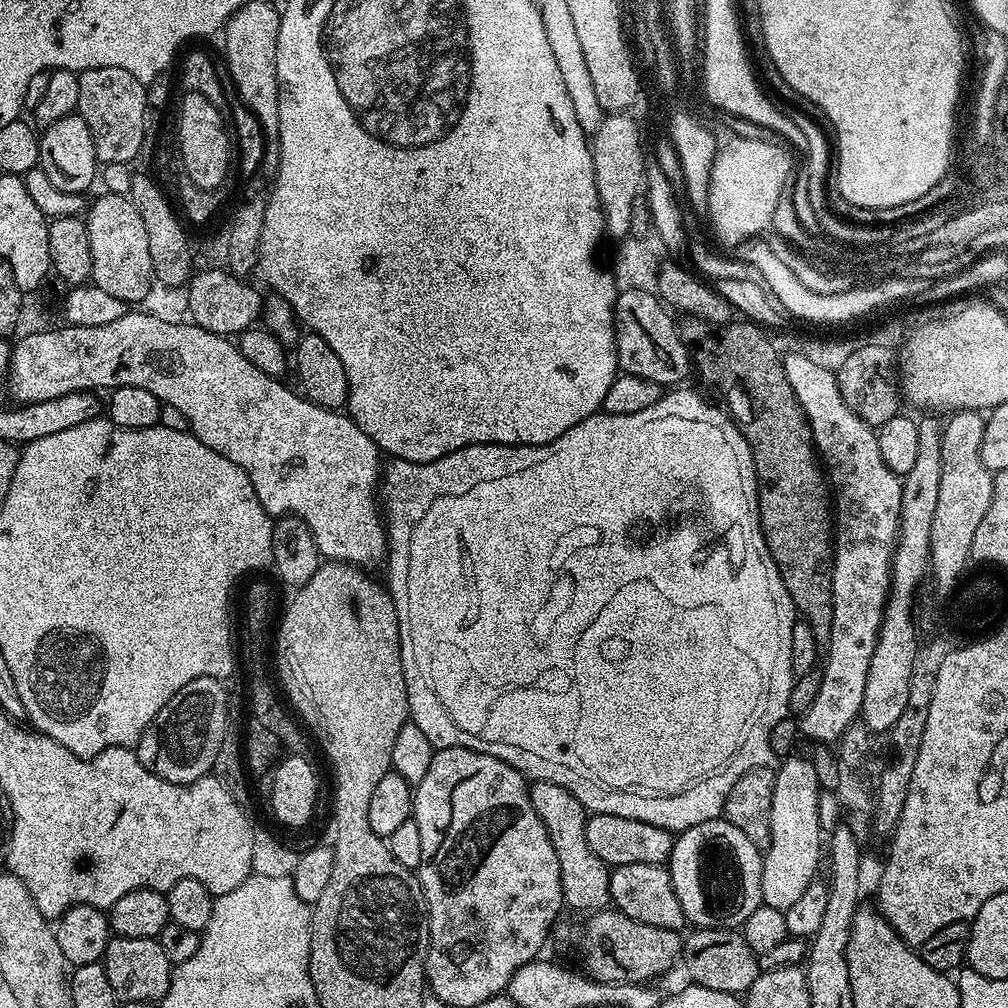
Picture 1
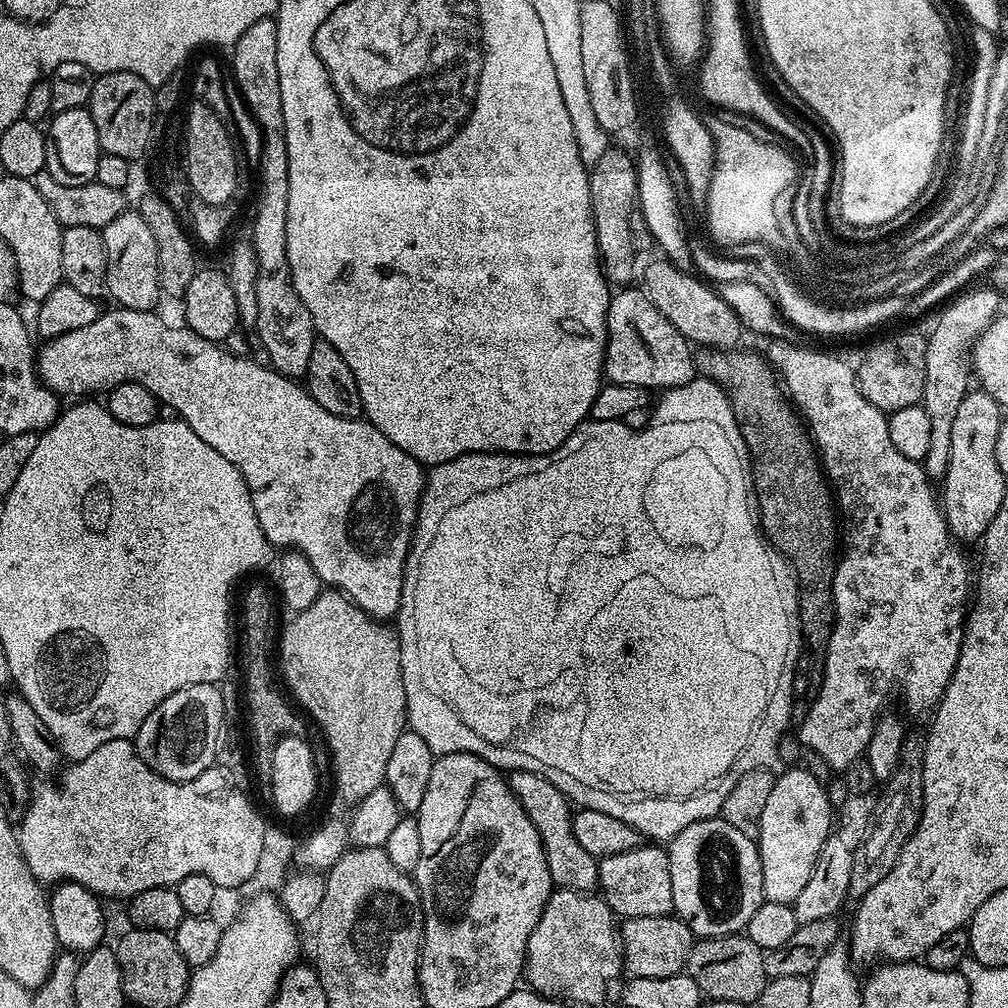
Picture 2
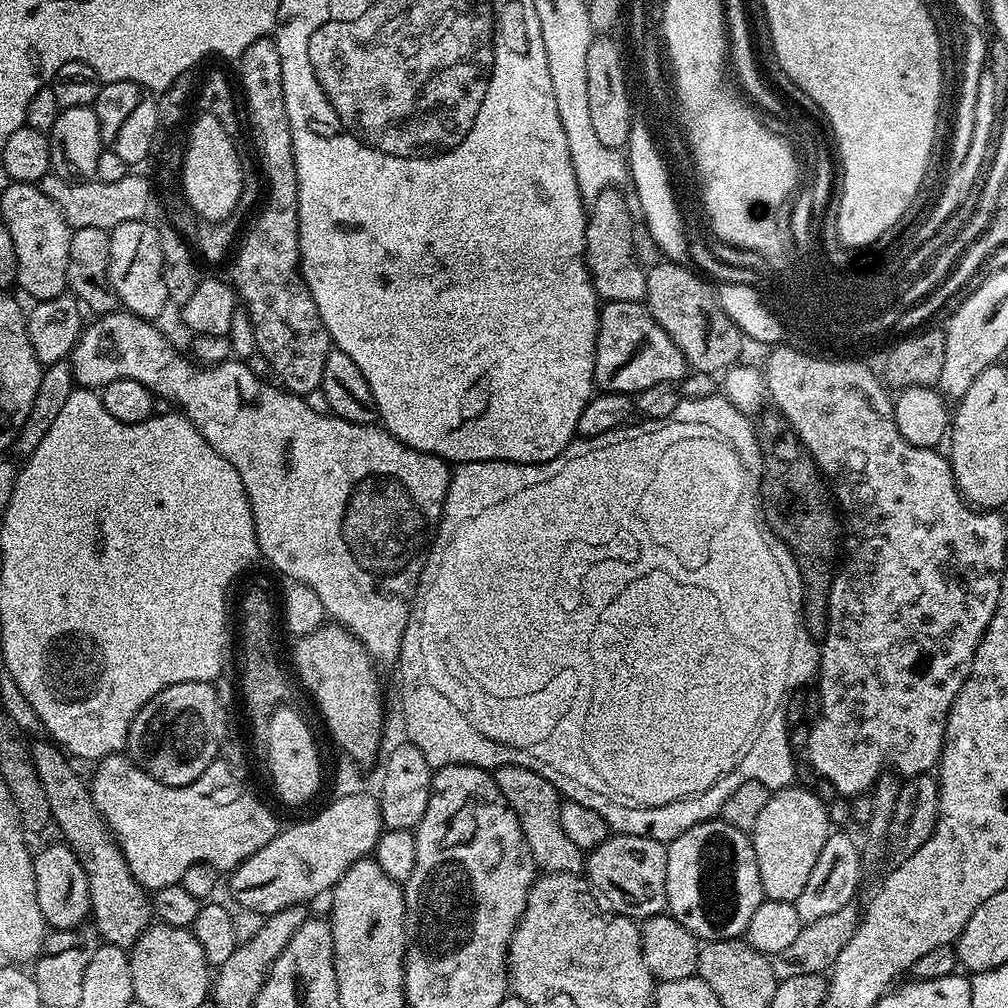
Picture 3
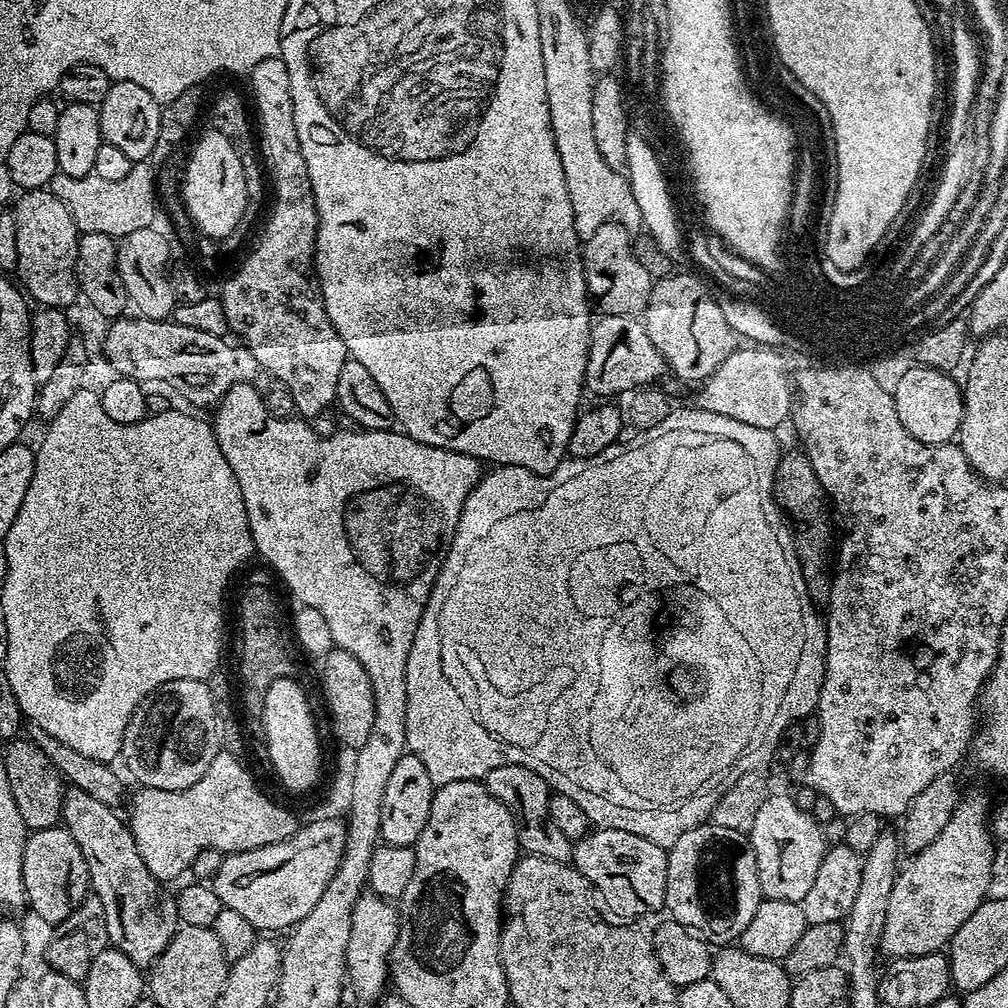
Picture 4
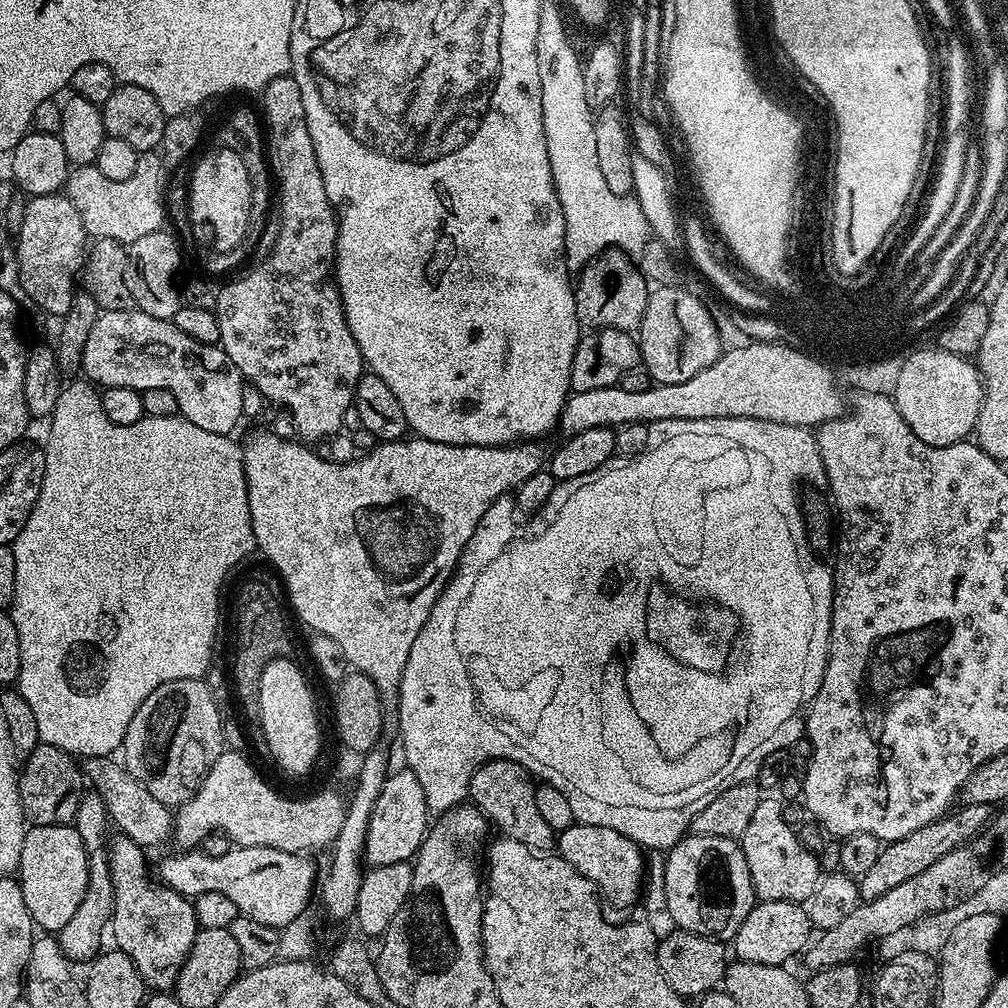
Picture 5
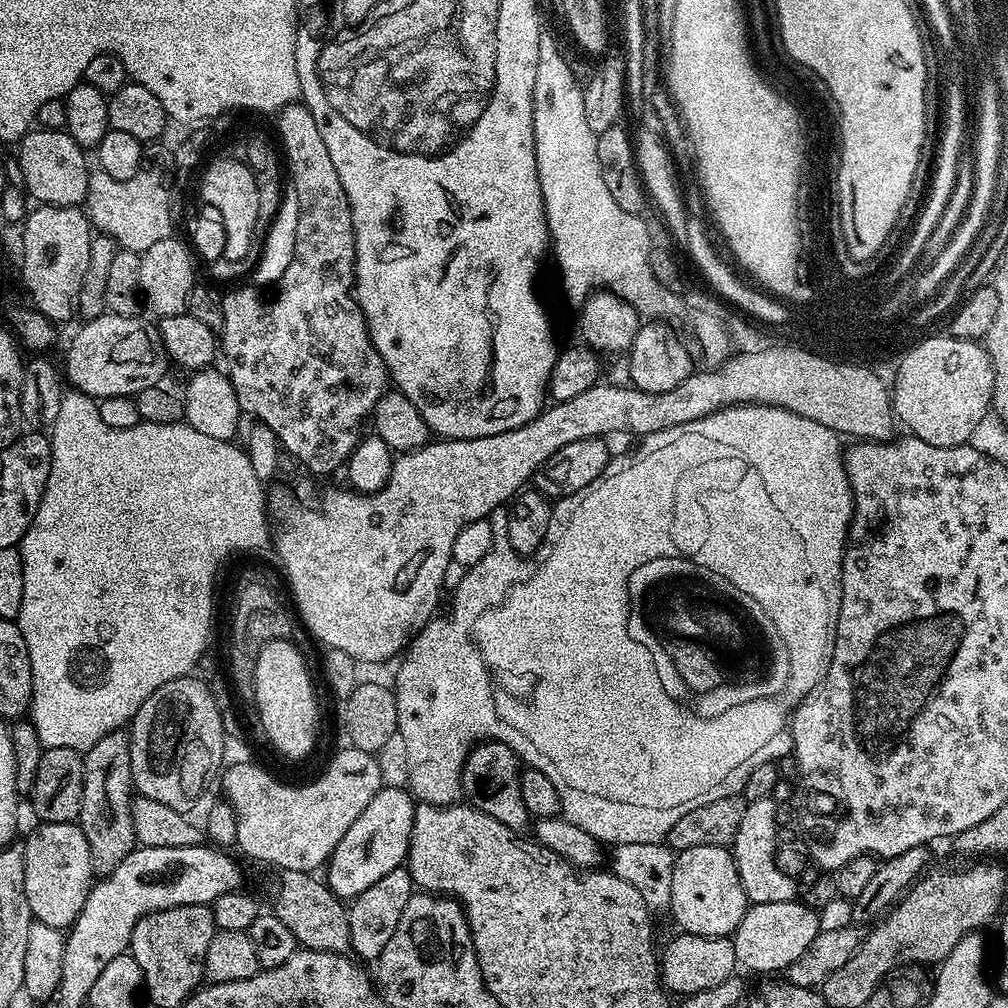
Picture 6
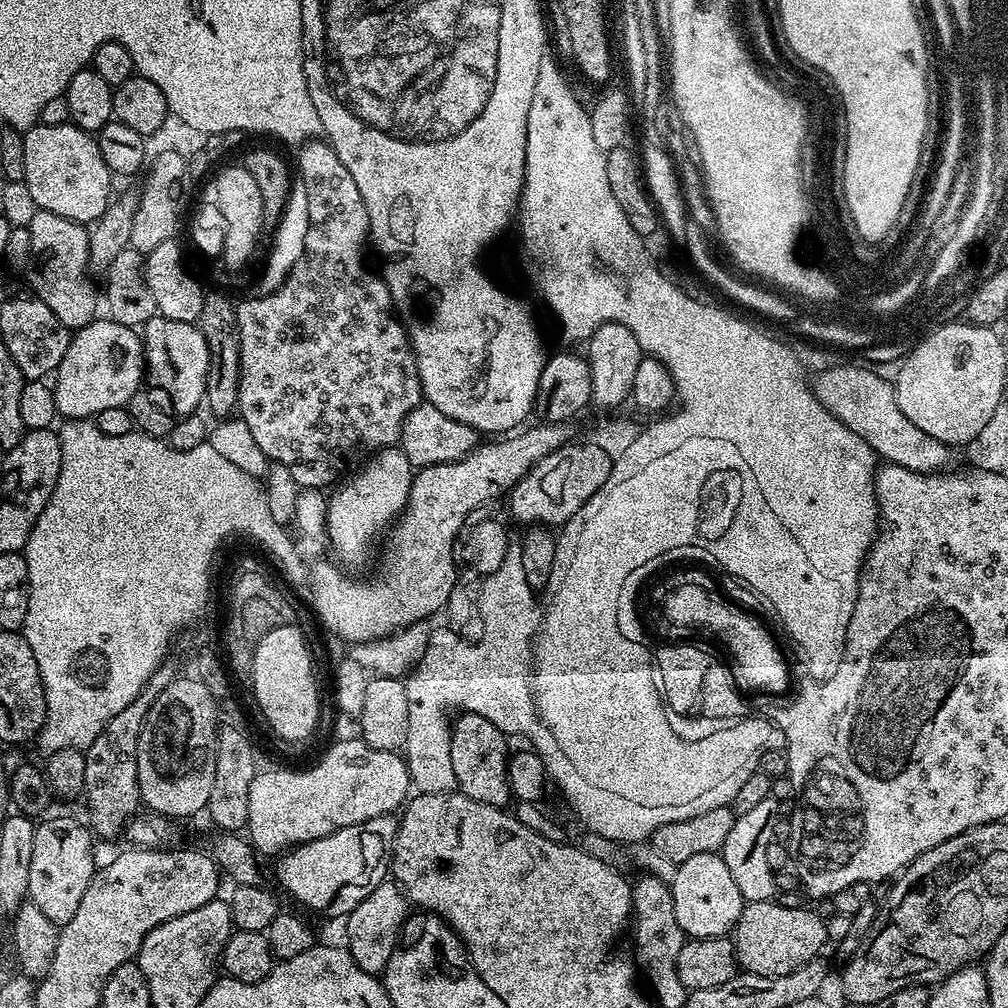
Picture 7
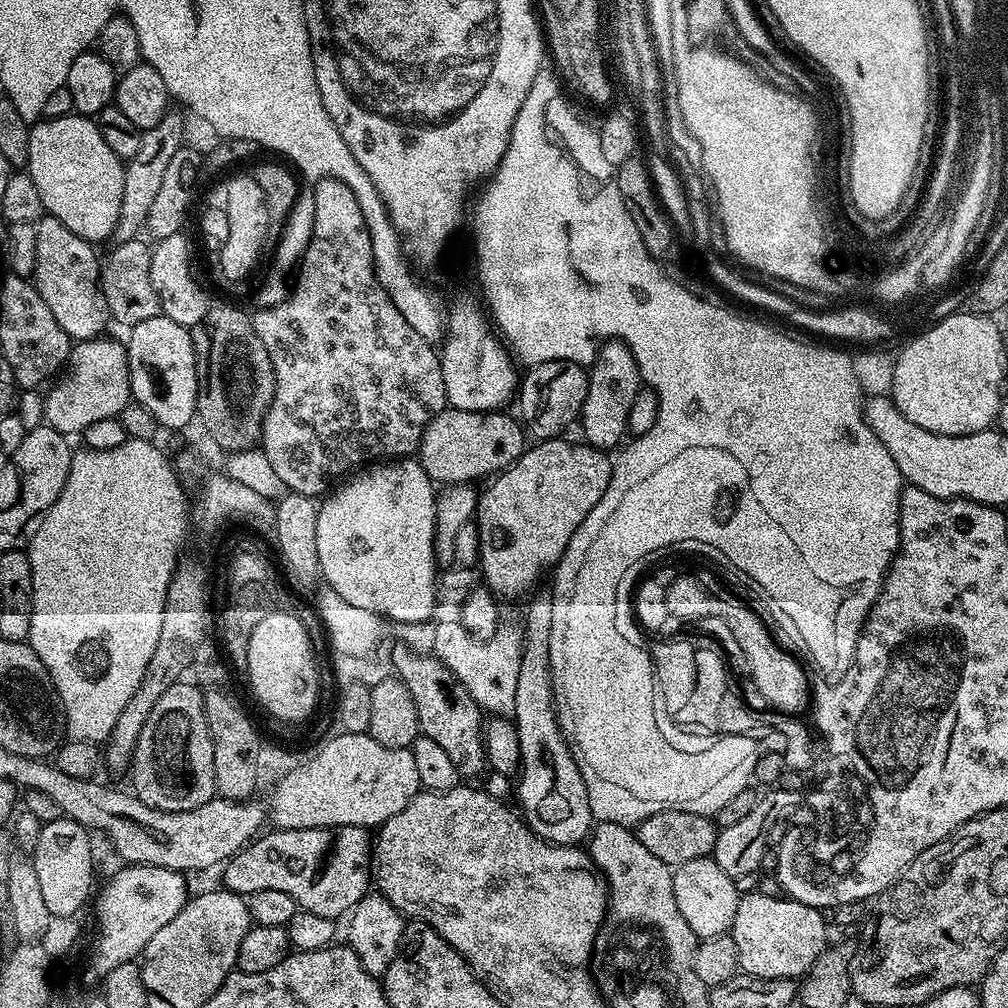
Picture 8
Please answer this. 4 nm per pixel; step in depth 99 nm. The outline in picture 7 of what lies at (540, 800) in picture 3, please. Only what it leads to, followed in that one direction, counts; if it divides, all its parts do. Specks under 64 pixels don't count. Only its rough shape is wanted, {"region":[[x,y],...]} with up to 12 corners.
{"region":[[473,712],[452,721],[450,766],[466,798],[504,808],[509,737]]}

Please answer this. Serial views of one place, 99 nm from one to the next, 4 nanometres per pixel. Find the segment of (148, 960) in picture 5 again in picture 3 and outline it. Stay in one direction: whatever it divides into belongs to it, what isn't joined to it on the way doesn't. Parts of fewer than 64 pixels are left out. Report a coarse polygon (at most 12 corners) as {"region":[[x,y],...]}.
{"region":[[33,739],[51,823],[88,875],[103,943],[131,949],[153,901],[77,765]]}

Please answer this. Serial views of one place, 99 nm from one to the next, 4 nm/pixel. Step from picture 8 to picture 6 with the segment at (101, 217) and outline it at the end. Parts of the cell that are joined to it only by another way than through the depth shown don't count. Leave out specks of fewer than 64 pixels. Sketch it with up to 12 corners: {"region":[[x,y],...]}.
{"region":[[66,130],[18,142],[23,191],[37,205],[83,205],[90,167]]}

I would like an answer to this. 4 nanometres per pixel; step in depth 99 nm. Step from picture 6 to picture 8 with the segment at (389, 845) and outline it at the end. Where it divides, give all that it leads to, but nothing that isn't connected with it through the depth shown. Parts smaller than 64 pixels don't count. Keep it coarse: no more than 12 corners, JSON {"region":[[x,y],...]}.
{"region":[[369,829],[271,831],[223,865],[223,887],[282,890],[351,913],[374,880]]}

